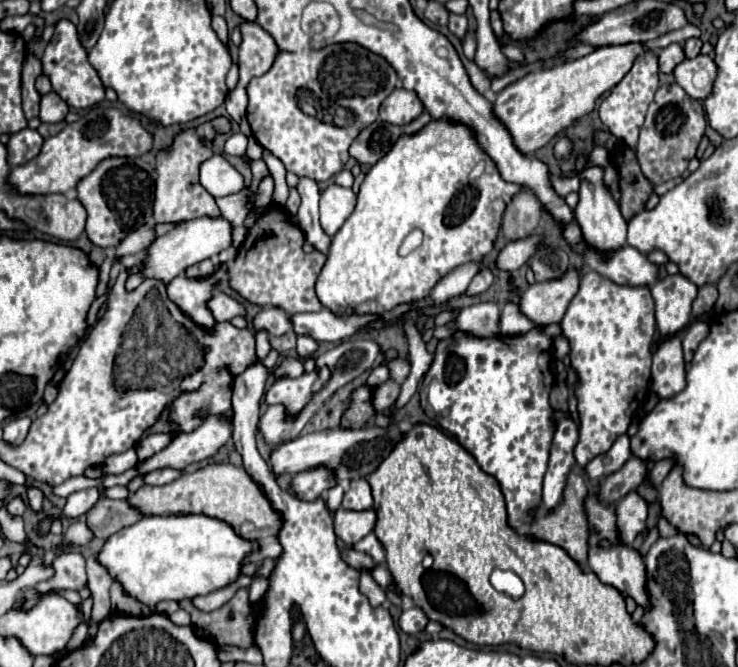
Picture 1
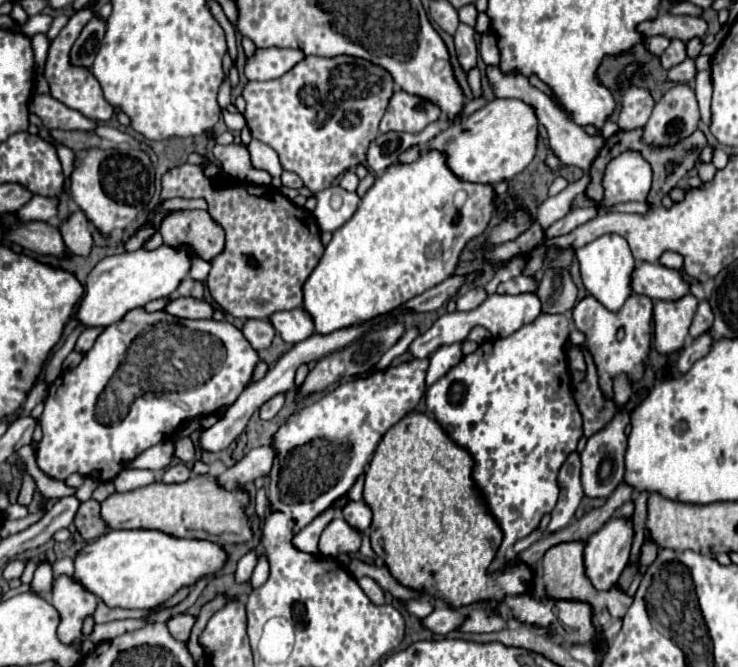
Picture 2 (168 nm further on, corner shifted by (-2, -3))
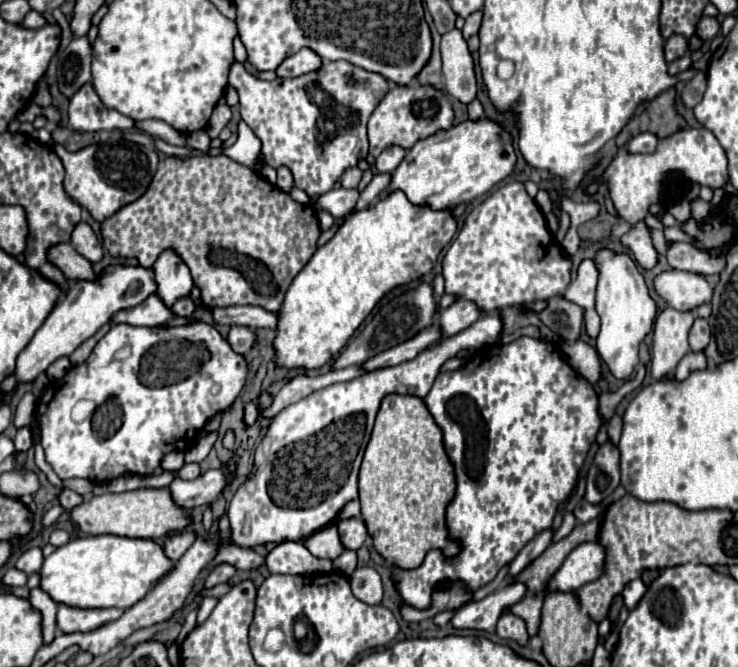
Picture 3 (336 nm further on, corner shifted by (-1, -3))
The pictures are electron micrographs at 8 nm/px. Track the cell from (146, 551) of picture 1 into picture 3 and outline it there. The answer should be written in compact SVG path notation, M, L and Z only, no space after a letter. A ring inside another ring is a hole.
M114 534L74 538L44 558L40 588L56 604L72 608L130 608L174 566L152 540L122 538Z

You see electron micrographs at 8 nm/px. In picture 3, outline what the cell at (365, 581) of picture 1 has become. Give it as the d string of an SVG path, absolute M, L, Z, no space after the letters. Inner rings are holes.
M370 566L356 568L350 576L350 586L352 586L352 594L358 600L362 600L366 604L380 604L382 582L380 582L380 576L374 568L370 568Z

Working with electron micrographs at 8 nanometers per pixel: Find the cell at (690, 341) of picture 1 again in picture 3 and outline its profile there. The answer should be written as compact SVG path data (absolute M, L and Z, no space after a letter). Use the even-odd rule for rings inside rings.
M688 352L688 354L680 360L680 364L678 364L678 368L676 368L674 378L676 378L678 382L682 382L682 380L686 380L686 378L688 378L688 374L690 374L690 372L706 370L706 368L708 368L708 364L706 364L706 356L704 356L702 352Z

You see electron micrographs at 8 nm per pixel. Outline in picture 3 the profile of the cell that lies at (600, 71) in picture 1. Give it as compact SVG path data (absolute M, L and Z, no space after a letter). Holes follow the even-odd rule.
M466 120L446 132L436 132L434 136L414 144L414 148L406 152L402 164L392 172L384 194L402 190L414 206L448 210L458 204L472 202L474 196L484 196L514 170L514 164L516 152L506 130L492 120Z

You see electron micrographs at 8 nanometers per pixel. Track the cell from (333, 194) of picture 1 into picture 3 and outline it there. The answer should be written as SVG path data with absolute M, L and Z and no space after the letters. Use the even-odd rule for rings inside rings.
M332 188L330 192L322 194L318 198L316 210L328 210L334 218L344 218L352 212L358 200L358 190L346 190L346 188Z

